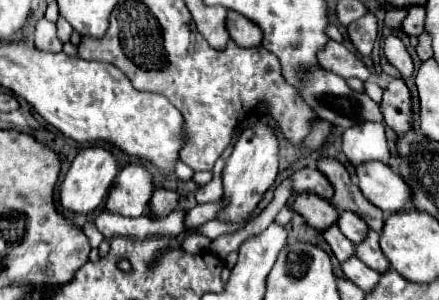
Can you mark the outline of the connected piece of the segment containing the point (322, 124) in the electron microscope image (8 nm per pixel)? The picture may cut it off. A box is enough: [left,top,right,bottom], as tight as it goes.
[305,120,331,150]

